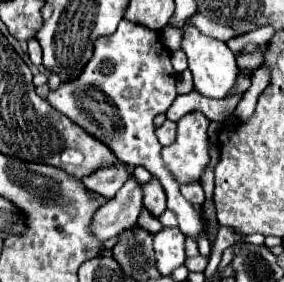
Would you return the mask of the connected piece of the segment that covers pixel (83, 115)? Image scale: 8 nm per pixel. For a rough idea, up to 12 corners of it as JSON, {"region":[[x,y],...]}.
{"region":[[123,19],[85,71],[49,91],[59,113],[157,175],[179,229],[205,219],[159,157],[153,117],[175,97],[161,35]]}

